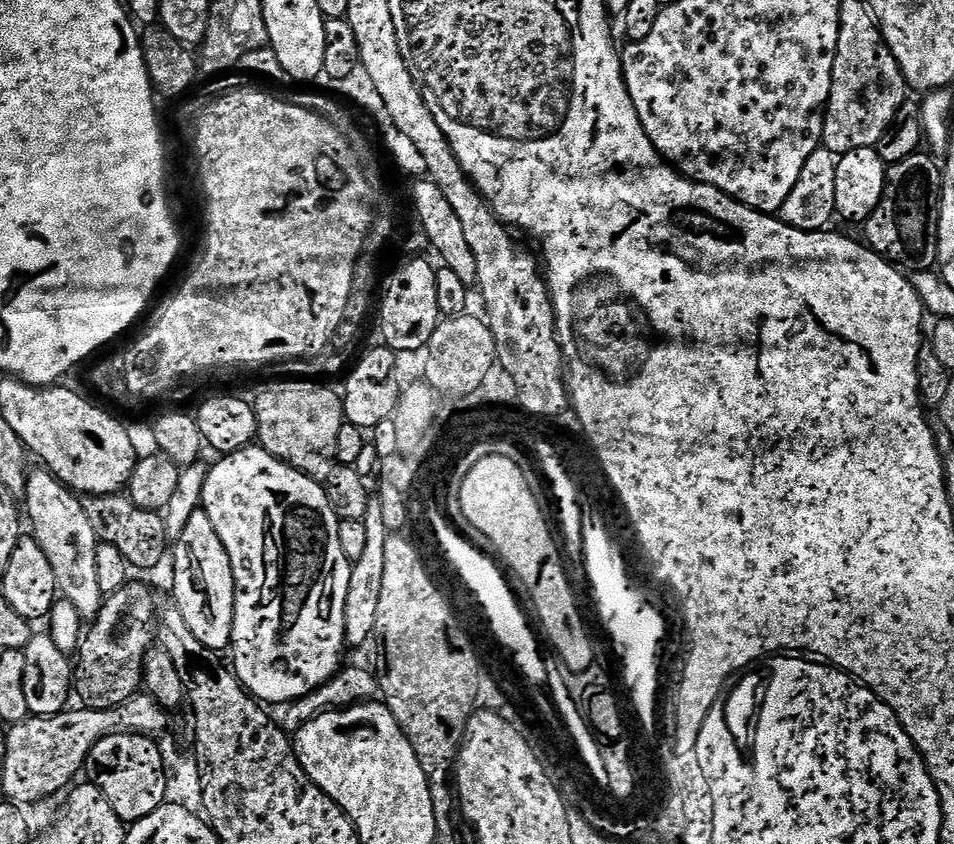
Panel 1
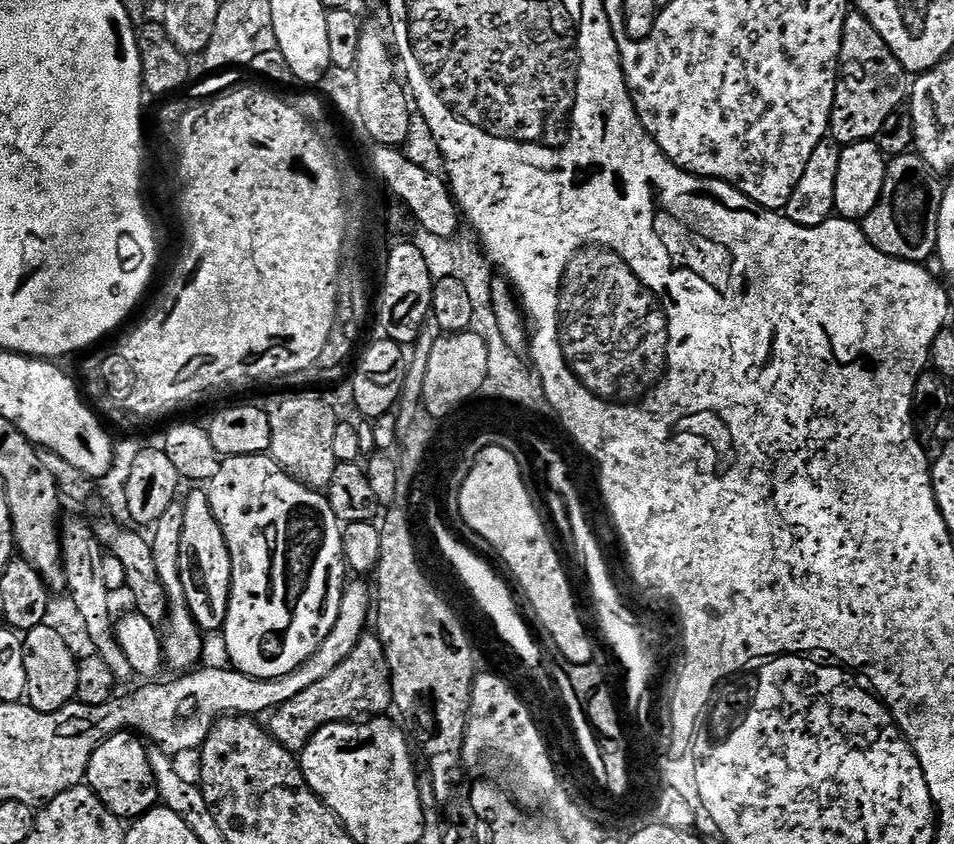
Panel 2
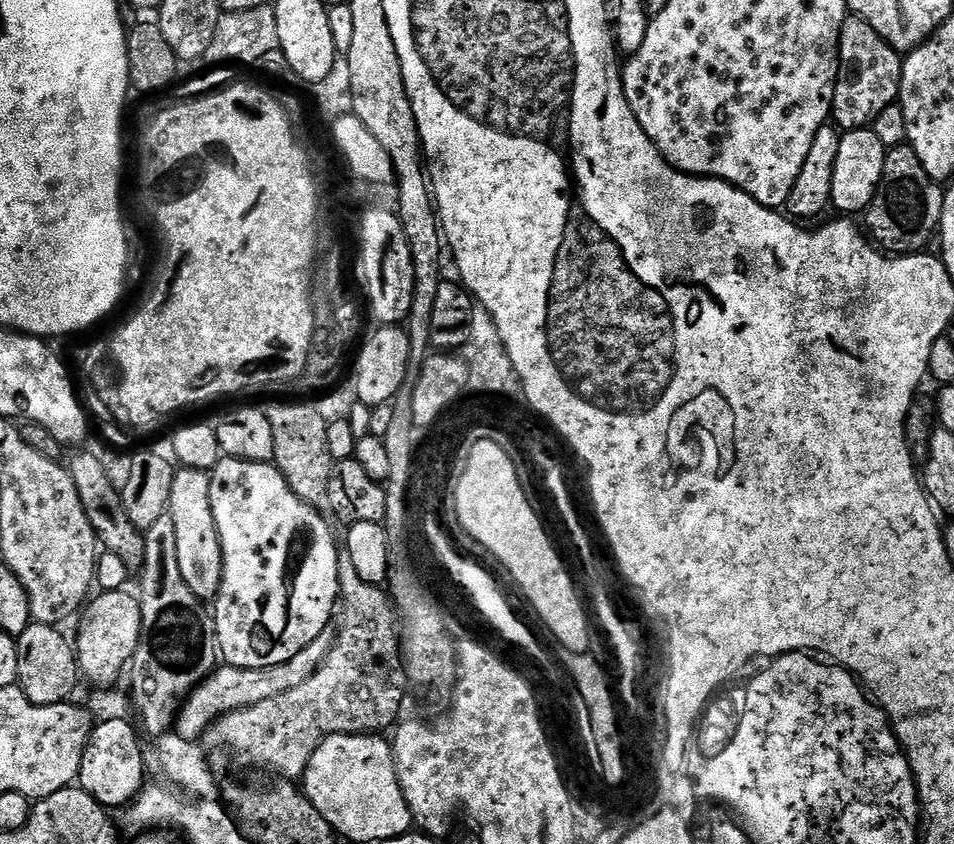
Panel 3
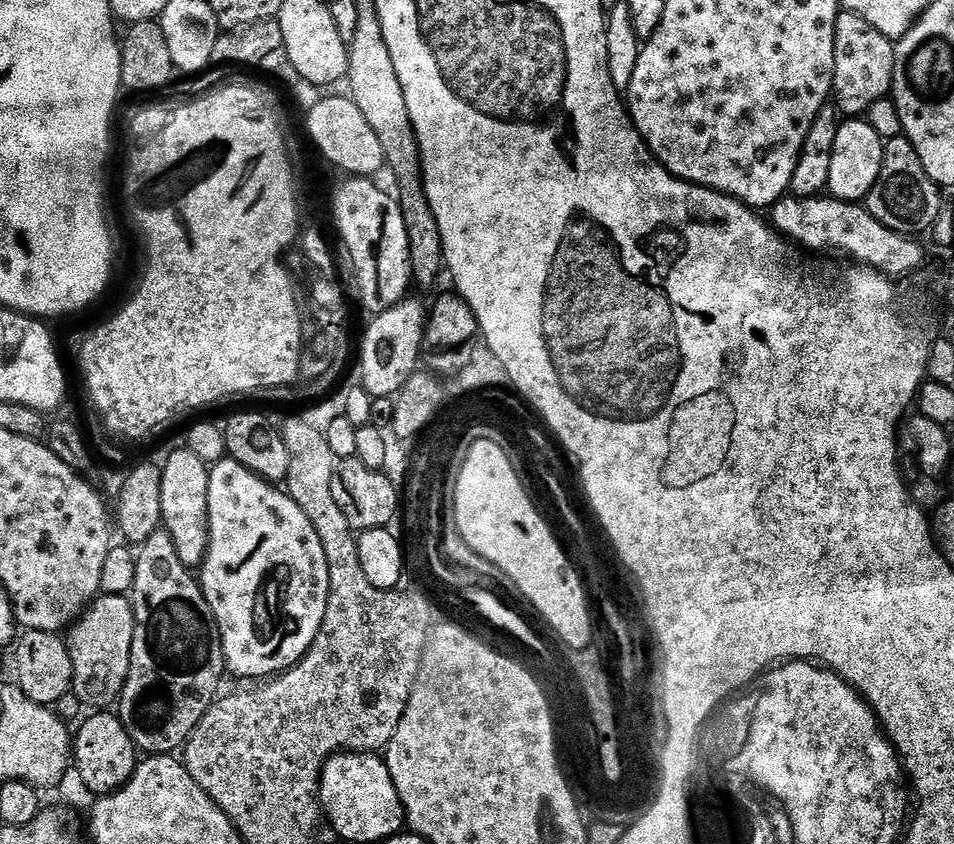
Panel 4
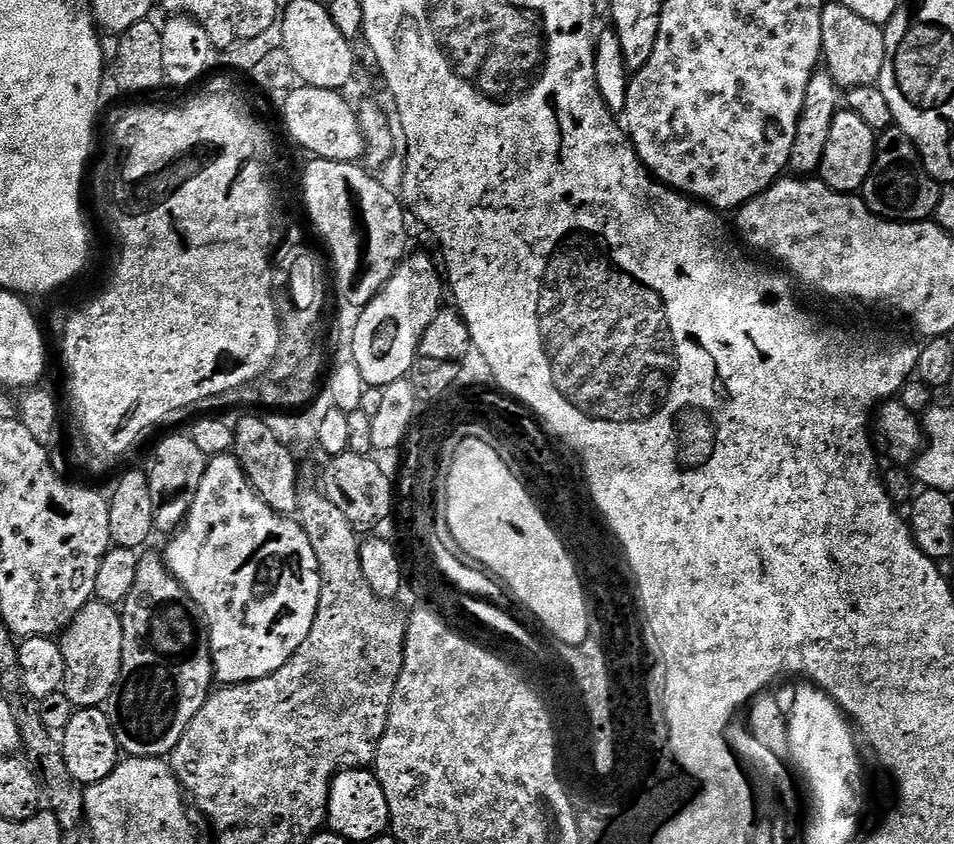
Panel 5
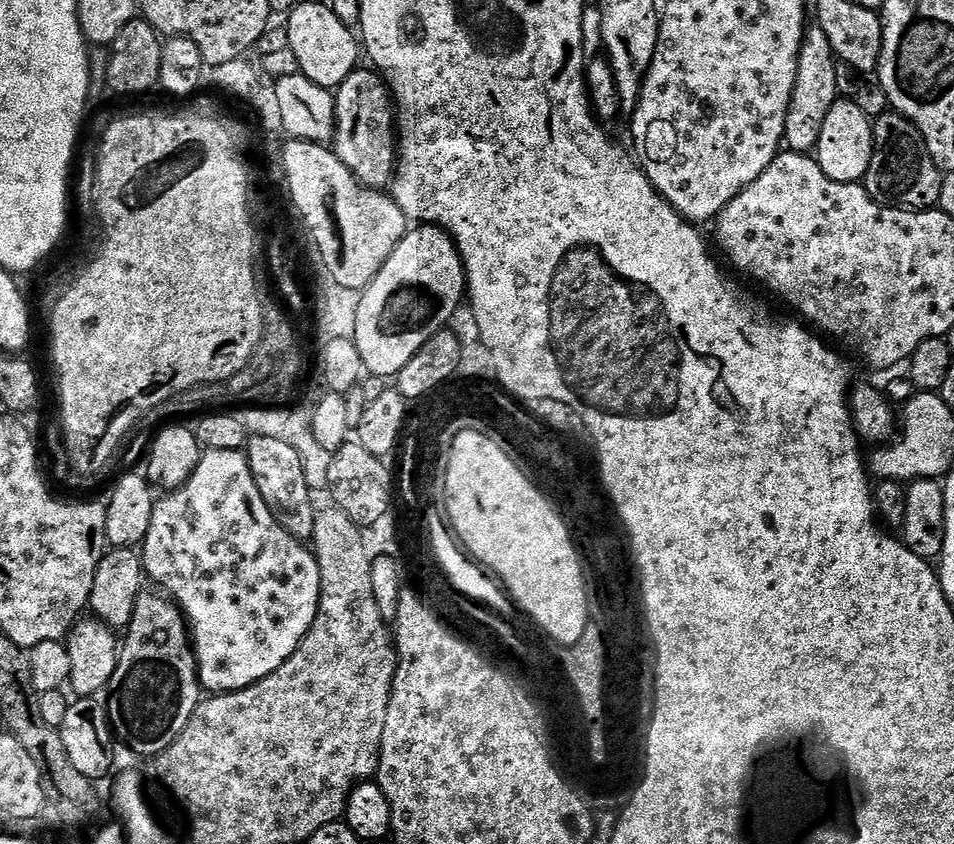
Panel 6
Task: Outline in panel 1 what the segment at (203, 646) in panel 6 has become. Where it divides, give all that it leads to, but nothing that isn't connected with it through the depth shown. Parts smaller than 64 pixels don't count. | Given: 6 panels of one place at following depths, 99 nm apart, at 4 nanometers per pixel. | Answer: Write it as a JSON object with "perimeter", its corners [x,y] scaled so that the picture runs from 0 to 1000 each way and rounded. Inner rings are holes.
{"perimeter":[[[261,528],[232,539],[225,551],[219,553],[216,576],[212,576],[212,590],[210,591],[212,604],[220,614],[229,637],[233,637],[233,647],[237,647],[237,656],[241,656],[241,671],[245,675],[245,694],[247,695],[247,712],[245,713],[245,746],[243,748],[242,790],[247,802],[256,815],[269,831],[281,834],[294,834],[301,836],[307,829],[314,829],[318,825],[324,825],[330,815],[336,815],[343,806],[348,805],[358,790],[356,781],[361,777],[363,759],[363,704],[367,704],[367,680],[369,679],[370,665],[363,661],[357,645],[354,643],[354,623],[356,616],[350,609],[346,600],[346,590],[342,590],[342,581],[339,572],[326,569],[321,562],[308,557],[302,550],[287,543],[281,534],[271,528]]]}

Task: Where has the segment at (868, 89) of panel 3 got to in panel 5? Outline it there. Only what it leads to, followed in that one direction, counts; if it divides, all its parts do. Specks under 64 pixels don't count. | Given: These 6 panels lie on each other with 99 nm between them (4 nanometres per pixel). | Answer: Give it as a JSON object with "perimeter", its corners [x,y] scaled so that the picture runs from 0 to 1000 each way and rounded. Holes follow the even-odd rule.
{"perimeter":[[[879,2],[865,4],[862,12],[862,59],[863,79],[874,92],[877,104],[892,107],[917,101],[929,73],[927,33],[916,26],[908,26],[908,21],[895,17],[895,12]]]}

